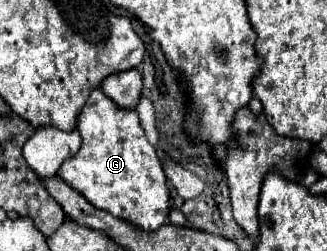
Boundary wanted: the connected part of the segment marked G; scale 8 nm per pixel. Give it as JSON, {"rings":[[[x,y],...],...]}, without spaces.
{"rings":[[[94,88],[80,112],[78,132],[82,146],[76,156],[64,160],[58,176],[72,188],[78,188],[90,204],[134,224],[138,230],[154,232],[166,224],[170,214],[170,188],[156,148],[146,140],[136,110],[114,106],[100,88]]]}

